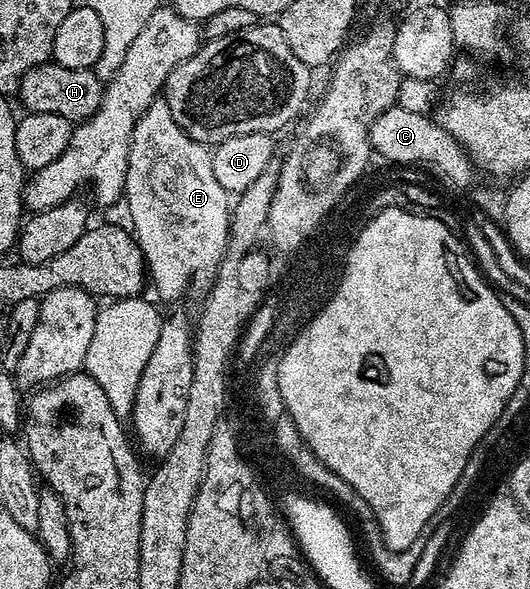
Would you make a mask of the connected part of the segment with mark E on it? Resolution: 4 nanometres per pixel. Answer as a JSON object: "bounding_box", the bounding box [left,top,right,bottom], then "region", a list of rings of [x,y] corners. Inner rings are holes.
{"bounding_box":[124,98,230,300],"region":[[[157,98],[134,126],[124,196],[128,202],[128,216],[132,219],[130,228],[144,254],[150,284],[160,291],[162,299],[180,300],[195,280],[208,282],[213,279],[228,246],[230,194],[222,190],[218,178],[214,178],[209,145],[190,138],[190,134],[174,122],[174,114],[170,114],[170,106],[163,98]]]}

